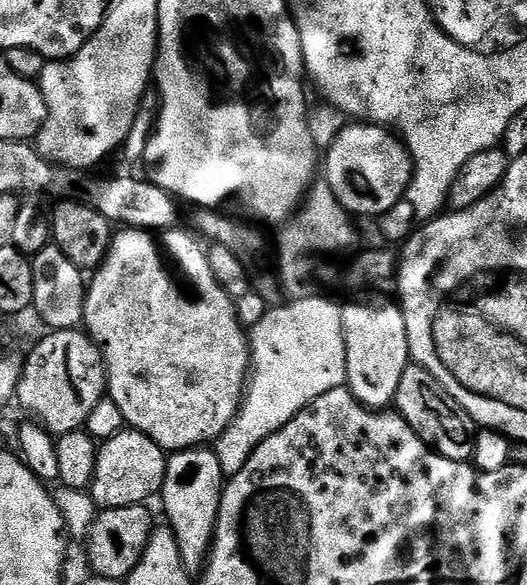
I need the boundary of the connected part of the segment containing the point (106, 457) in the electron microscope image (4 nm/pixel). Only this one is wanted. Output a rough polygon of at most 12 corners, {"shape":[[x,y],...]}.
{"shape":[[125,430],[96,453],[97,509],[147,505],[168,456]]}

